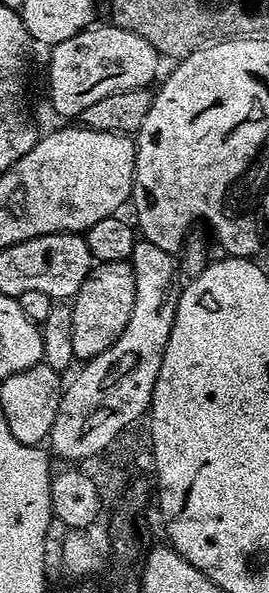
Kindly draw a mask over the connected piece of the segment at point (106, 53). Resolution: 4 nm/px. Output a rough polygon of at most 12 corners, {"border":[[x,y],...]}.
{"border":[[110,22],[50,49],[47,96],[82,117],[156,83],[159,51]]}

